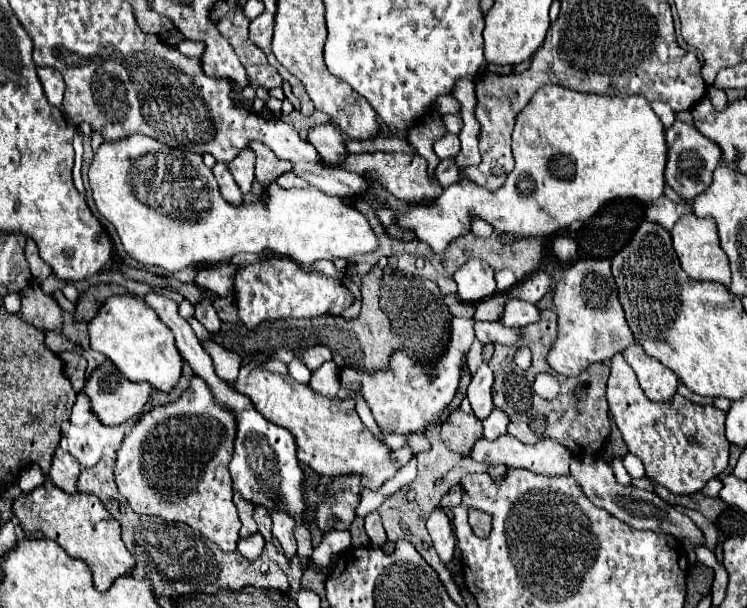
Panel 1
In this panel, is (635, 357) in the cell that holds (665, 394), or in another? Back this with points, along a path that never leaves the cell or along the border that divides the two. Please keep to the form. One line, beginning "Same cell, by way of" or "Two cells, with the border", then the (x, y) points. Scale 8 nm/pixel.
Same cell, by way of (665, 387), (638, 364)

